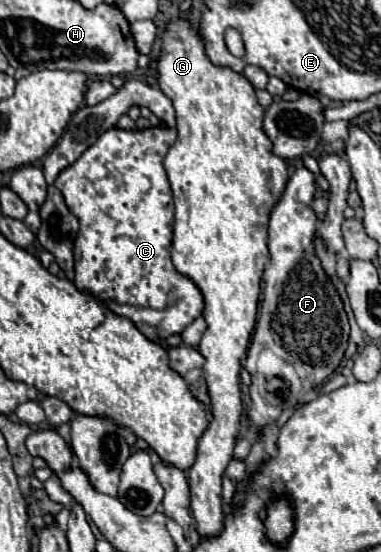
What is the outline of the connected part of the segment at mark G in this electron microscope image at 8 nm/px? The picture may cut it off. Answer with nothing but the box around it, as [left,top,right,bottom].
[158,19,288,535]

